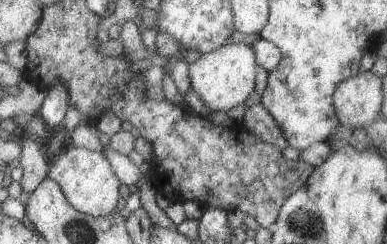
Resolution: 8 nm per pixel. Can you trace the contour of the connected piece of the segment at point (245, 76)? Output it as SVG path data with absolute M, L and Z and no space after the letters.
M229 44L217 51L202 54L190 65L191 81L194 91L200 96L210 112L229 111L245 103L257 85L258 59L253 46Z

